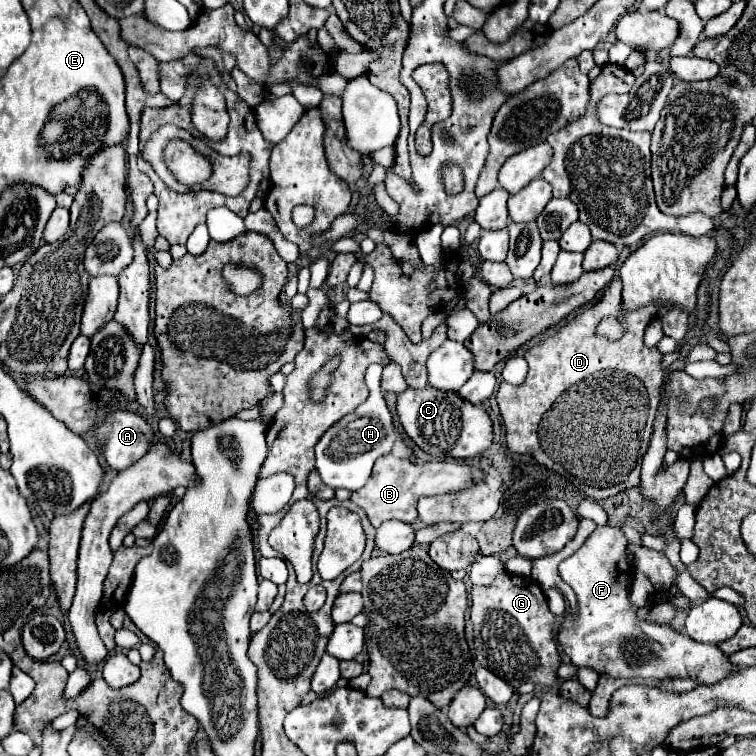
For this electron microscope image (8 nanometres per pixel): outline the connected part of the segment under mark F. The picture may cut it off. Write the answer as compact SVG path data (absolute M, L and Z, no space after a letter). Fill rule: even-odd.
M597 527L581 549L559 565L561 579L571 585L579 603L577 617L563 619L557 635L571 663L577 667L593 667L597 673L607 671L607 675L613 677L695 677L705 685L737 671L715 645L697 643L691 637L675 633L669 625L653 625L637 619L637 609L629 603L635 571L627 565L625 547L627 539L621 529Z

